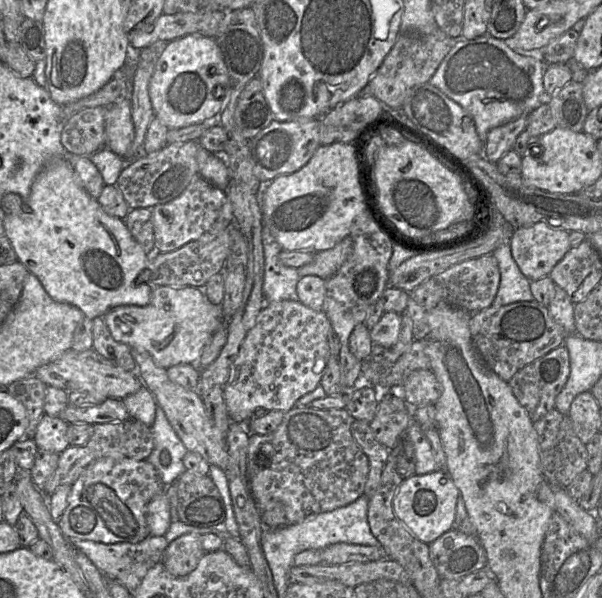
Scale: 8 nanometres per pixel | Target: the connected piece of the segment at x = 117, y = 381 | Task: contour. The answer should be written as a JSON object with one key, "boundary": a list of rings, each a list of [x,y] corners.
{"boundary":[[[72,348],[55,360],[40,366],[33,374],[47,386],[60,388],[67,393],[83,391],[101,394],[105,398],[124,399],[137,392],[144,384],[142,380],[110,360],[98,354],[93,348],[78,352]]]}

